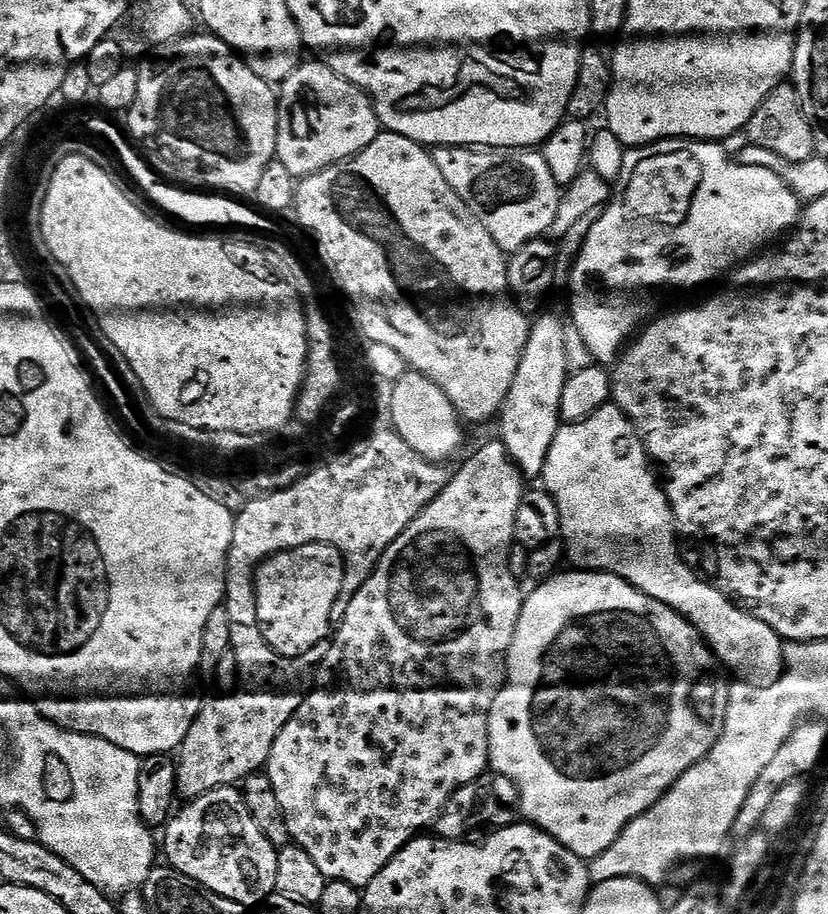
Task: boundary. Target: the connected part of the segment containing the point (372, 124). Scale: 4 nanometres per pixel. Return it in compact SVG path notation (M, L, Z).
M301 62L278 88L278 138L276 139L276 159L297 178L312 176L331 164L340 164L351 156L357 156L374 138L378 138L382 125L376 117L376 105L368 93L354 82L342 78L327 62L308 64Z

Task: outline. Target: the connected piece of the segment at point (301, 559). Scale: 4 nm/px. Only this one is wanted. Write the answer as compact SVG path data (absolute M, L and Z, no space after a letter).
M307 544L273 551L256 569L254 579L260 633L279 656L299 660L329 639L334 628L332 611L344 581L344 555L333 544Z

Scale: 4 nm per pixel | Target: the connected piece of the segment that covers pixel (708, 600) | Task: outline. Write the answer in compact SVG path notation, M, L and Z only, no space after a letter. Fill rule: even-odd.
M609 402L603 404L594 414L590 414L590 418L579 420L573 424L565 423L558 430L558 434L554 438L554 446L550 446L550 454L546 458L546 466L542 477L543 487L554 498L554 502L558 506L558 514L560 515L560 534L564 550L569 561L573 560L575 567L580 570L591 570L594 572L610 572L617 576L621 576L627 584L633 584L639 592L645 592L650 598L654 598L658 602L662 602L666 606L670 606L680 616L685 616L689 622L694 625L704 637L704 641L708 643L709 648L721 664L729 673L737 672L739 679L746 684L754 684L757 688L765 688L774 682L778 682L778 678L784 673L784 650L785 641L781 640L780 635L774 630L770 630L770 626L766 626L766 622L758 622L758 618L754 618L749 612L744 612L736 607L733 601L721 594L721 592L708 583L703 576L692 571L684 558L681 549L676 549L678 545L678 533L676 525L672 519L672 507L668 505L668 496L665 494L661 481L658 479L657 473L652 473L653 465L650 463L648 452L644 448L644 444L640 441L640 436L636 432L636 428L629 420L627 414L621 408L616 407L615 403Z

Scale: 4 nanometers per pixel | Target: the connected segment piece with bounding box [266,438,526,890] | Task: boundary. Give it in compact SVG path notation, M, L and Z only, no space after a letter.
M493 438L484 444L457 472L451 473L448 485L430 501L410 522L410 526L392 543L376 563L370 578L354 594L346 614L335 629L324 653L324 660L318 666L324 671L320 676L320 688L313 687L304 697L302 706L286 722L282 734L274 738L274 750L266 771L274 786L274 795L286 814L286 826L291 843L297 844L310 858L314 858L324 879L350 882L361 890L400 853L410 841L421 835L423 828L431 829L440 819L441 813L451 801L452 795L467 783L483 777L489 771L490 754L490 706L506 683L508 651L518 626L522 603L522 584L510 570L508 556L511 554L516 535L514 518L518 515L518 502L522 502L526 491L525 477L520 467L508 456L506 446Z

